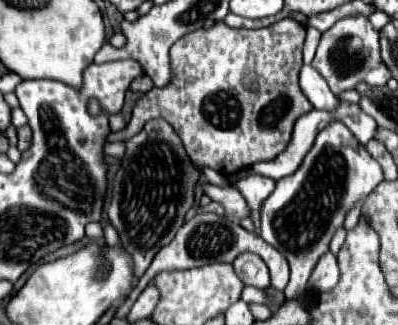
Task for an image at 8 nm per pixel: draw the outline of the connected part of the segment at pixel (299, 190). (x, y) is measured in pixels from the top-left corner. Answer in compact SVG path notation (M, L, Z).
M331 121L319 131L303 165L293 175L277 181L275 191L263 201L259 235L289 261L291 281L283 291L285 299L297 299L305 293L309 275L319 257L329 251L329 241L335 229L343 225L345 213L355 201L367 197L381 181L381 165L341 121Z

